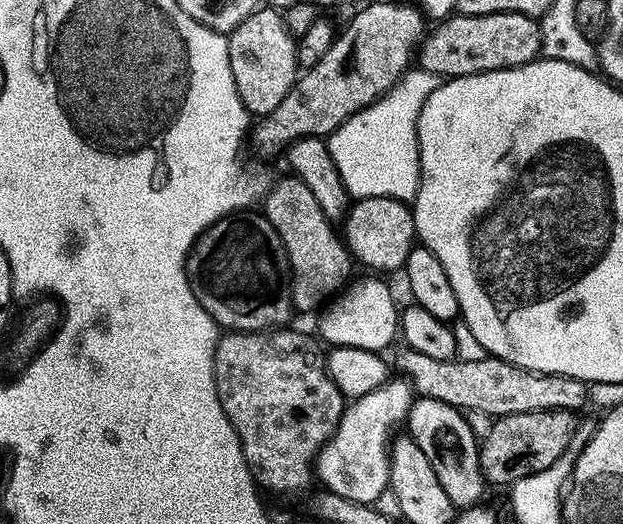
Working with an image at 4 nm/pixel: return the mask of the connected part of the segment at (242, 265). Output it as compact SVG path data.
M239 211L230 214L229 217L222 217L215 225L209 225L203 233L198 236L198 240L194 242L194 248L190 251L190 256L186 259L186 272L190 278L191 285L194 286L194 294L199 303L204 307L204 311L208 311L208 315L214 320L215 325L226 331L235 333L261 333L268 329L280 329L291 324L290 316L295 316L294 308L294 287L290 275L290 261L286 257L286 248L280 239L280 235L276 231L276 227L272 227L272 223L261 212L255 211Z

